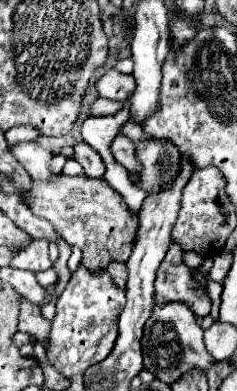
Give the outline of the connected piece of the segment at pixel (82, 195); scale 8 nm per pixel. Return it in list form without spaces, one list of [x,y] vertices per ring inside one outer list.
[[[58,176],[50,182],[32,180],[32,190],[26,204],[36,216],[50,220],[56,232],[70,244],[82,250],[82,264],[90,272],[102,272],[110,262],[126,262],[138,232],[138,216],[130,212],[124,198],[108,186],[104,178]]]

